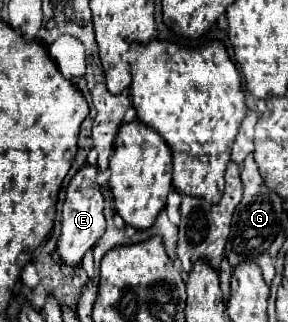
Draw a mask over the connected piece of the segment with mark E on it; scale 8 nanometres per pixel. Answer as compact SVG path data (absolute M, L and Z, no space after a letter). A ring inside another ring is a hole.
M84 164L70 180L68 190L66 190L66 200L62 206L62 236L58 240L58 254L60 258L70 264L76 266L82 262L84 254L96 244L96 240L102 236L106 222L104 222L104 196L102 190L96 182L96 166L92 164Z

